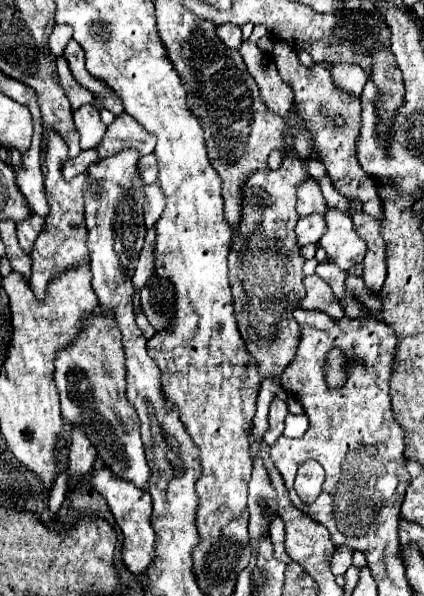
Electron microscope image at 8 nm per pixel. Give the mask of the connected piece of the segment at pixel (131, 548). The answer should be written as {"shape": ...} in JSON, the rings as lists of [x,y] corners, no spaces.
{"shape":[[[106,468],[94,472],[92,486],[106,498],[106,502],[108,502],[108,506],[110,506],[114,518],[116,518],[116,524],[120,526],[120,530],[124,534],[122,558],[124,558],[126,568],[134,574],[146,574],[152,560],[156,558],[156,548],[154,548],[156,534],[154,534],[154,528],[152,528],[152,498],[150,498],[150,494],[140,492],[134,484],[112,478]]]}

